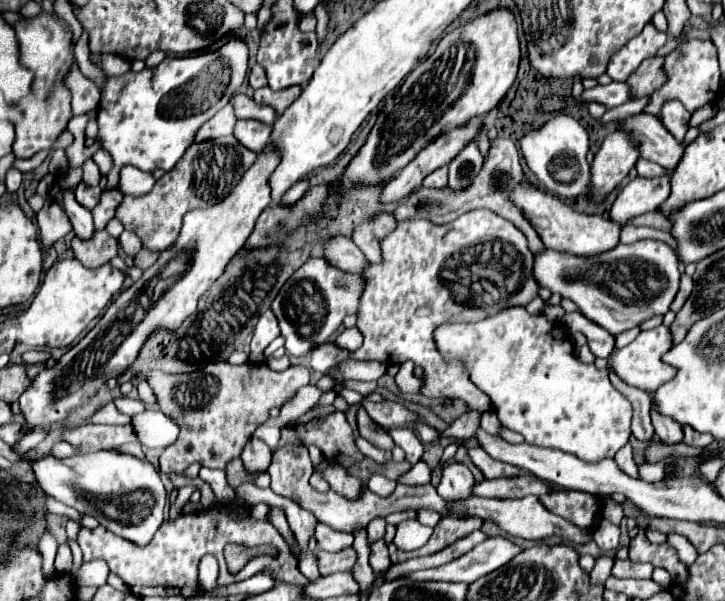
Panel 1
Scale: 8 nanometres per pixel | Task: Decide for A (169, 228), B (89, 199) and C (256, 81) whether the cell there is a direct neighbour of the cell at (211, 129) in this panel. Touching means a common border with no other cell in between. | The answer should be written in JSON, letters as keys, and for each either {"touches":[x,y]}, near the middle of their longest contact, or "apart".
{"A":{"touches":[204,140]},"B":"apart","C":"apart"}

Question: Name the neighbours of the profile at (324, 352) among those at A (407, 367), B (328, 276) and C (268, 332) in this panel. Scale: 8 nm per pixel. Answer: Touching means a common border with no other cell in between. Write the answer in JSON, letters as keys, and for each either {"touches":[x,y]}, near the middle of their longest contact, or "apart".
{"A":"apart","B":{"touches":[321,344]},"C":"apart"}

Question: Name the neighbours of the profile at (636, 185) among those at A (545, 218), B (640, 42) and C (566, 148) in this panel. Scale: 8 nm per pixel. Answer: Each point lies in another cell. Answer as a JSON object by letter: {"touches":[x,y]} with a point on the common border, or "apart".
{"A":{"touches":[615,222]},"B":"apart","C":"apart"}

